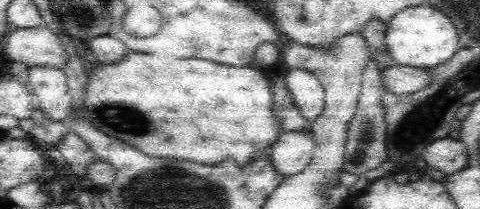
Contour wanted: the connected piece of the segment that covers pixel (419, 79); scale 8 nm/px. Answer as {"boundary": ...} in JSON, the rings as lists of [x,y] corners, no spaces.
{"boundary":[[[395,63],[386,67],[386,70],[382,70],[379,79],[383,89],[388,89],[398,96],[414,94],[433,82],[430,71],[426,71],[426,68],[402,66]]]}

